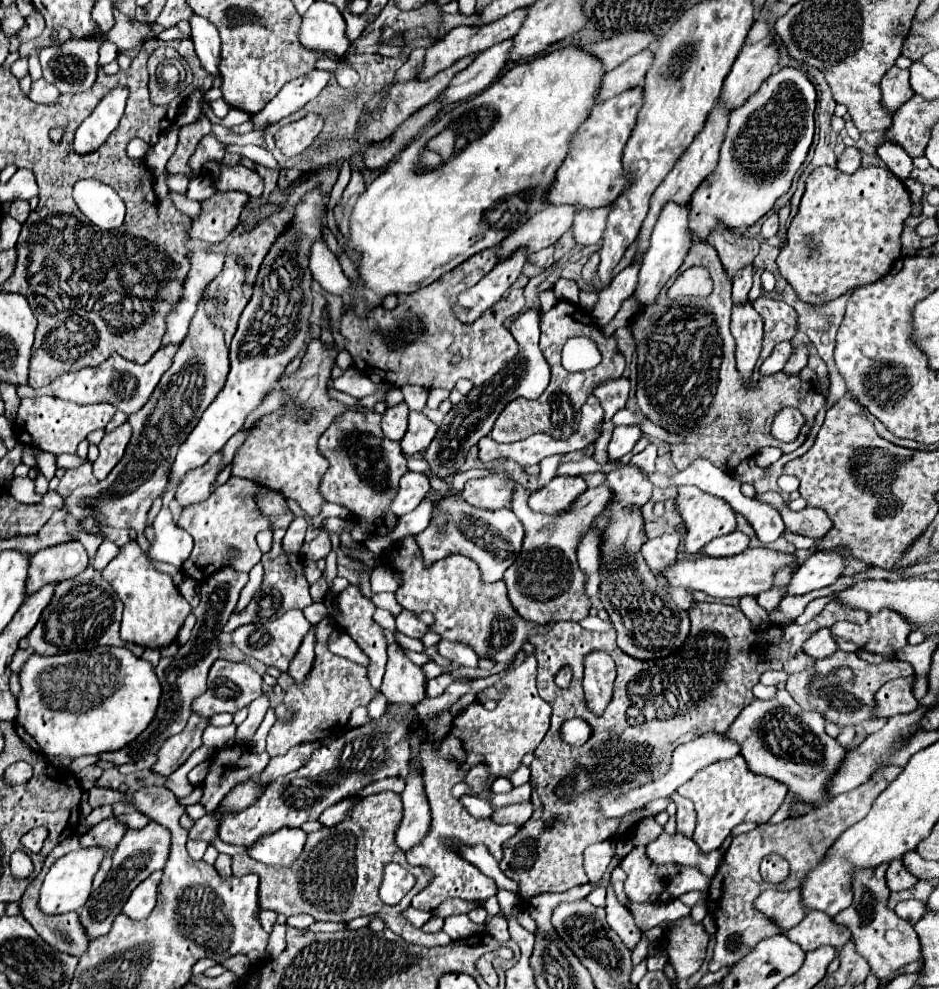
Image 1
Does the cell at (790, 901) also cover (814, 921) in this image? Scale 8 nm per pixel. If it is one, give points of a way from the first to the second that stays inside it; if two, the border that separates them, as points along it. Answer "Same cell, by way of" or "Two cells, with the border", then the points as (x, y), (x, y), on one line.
Two cells, with the border (786, 934), (804, 919), (808, 911)

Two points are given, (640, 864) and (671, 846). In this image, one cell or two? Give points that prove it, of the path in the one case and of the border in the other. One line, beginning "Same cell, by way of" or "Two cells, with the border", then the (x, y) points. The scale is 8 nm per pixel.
Two cells, with the border (646, 847), (648, 859), (650, 859), (652, 863), (680, 864), (695, 867), (696, 869), (699, 869), (704, 875), (707, 875), (711, 878)

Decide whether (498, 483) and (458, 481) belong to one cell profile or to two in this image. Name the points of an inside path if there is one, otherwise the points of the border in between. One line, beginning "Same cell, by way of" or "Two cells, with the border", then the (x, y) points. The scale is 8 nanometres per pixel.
Two cells, with the border (461, 493), (462, 491), (464, 491), (464, 485), (466, 485), (466, 483), (470, 479), (483, 479), (484, 477), (492, 475), (494, 472)

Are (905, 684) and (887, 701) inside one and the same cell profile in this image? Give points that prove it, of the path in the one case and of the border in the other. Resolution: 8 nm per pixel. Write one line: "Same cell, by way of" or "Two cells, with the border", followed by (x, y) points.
Same cell, by way of (888, 702)

